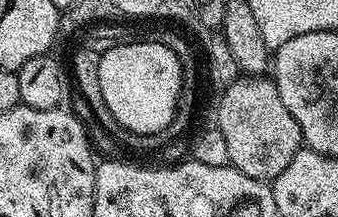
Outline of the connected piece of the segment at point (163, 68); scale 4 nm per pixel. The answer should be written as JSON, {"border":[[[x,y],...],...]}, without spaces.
{"border":[[[147,39],[130,41],[127,45],[114,45],[98,58],[98,78],[100,95],[104,95],[108,111],[112,111],[116,123],[120,123],[124,129],[140,135],[152,135],[165,133],[173,123],[174,113],[177,111],[177,97],[182,89],[182,65],[168,46]]]}

